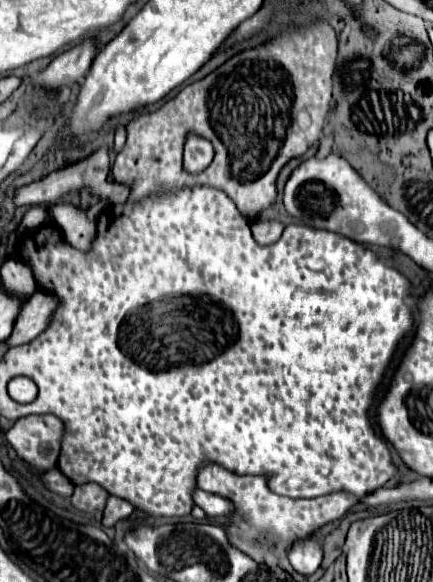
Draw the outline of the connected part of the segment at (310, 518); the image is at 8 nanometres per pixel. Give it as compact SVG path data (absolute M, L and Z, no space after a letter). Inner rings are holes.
M205 465L197 475L197 487L215 495L221 495L233 503L233 517L225 531L229 533L229 541L233 547L239 547L245 555L253 557L253 561L271 565L281 557L287 557L287 551L293 543L311 537L323 525L341 519L353 505L357 505L357 497L341 491L329 493L317 499L289 499L273 493L267 487L267 479L261 475L235 475L219 465ZM237 519L249 525L249 529L237 529Z

